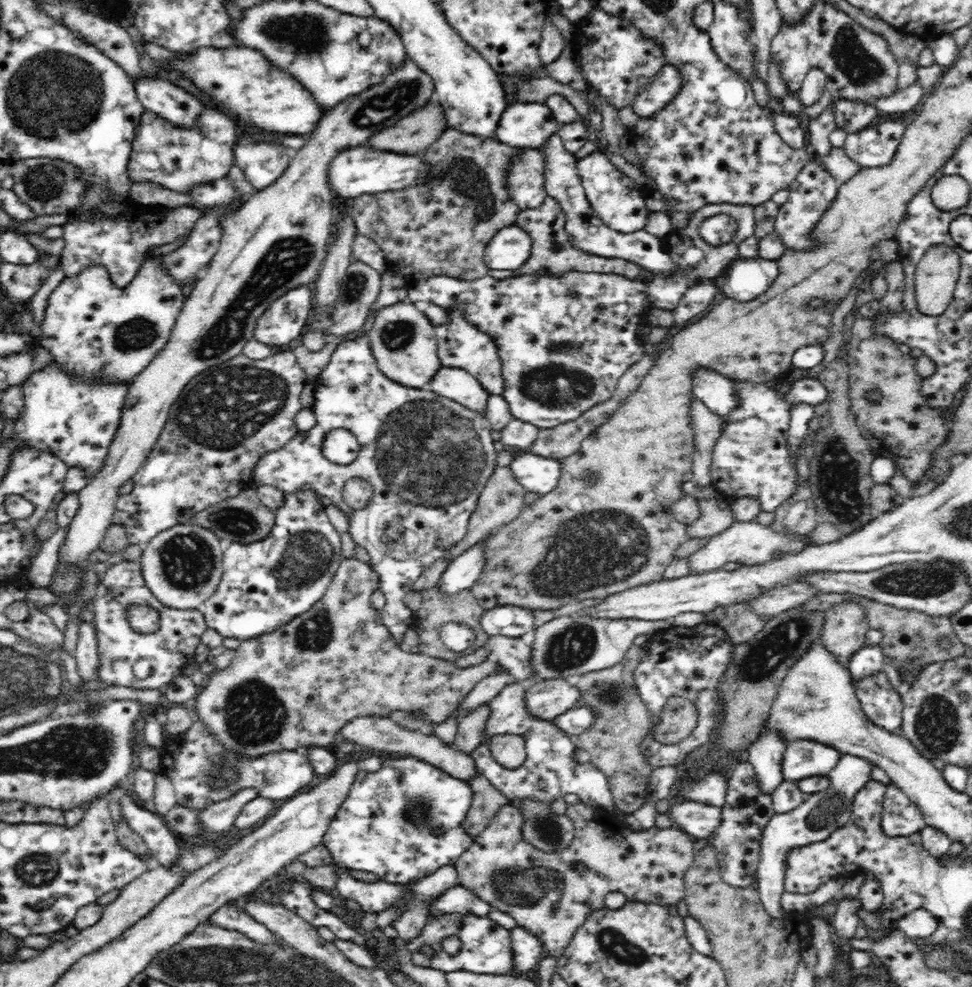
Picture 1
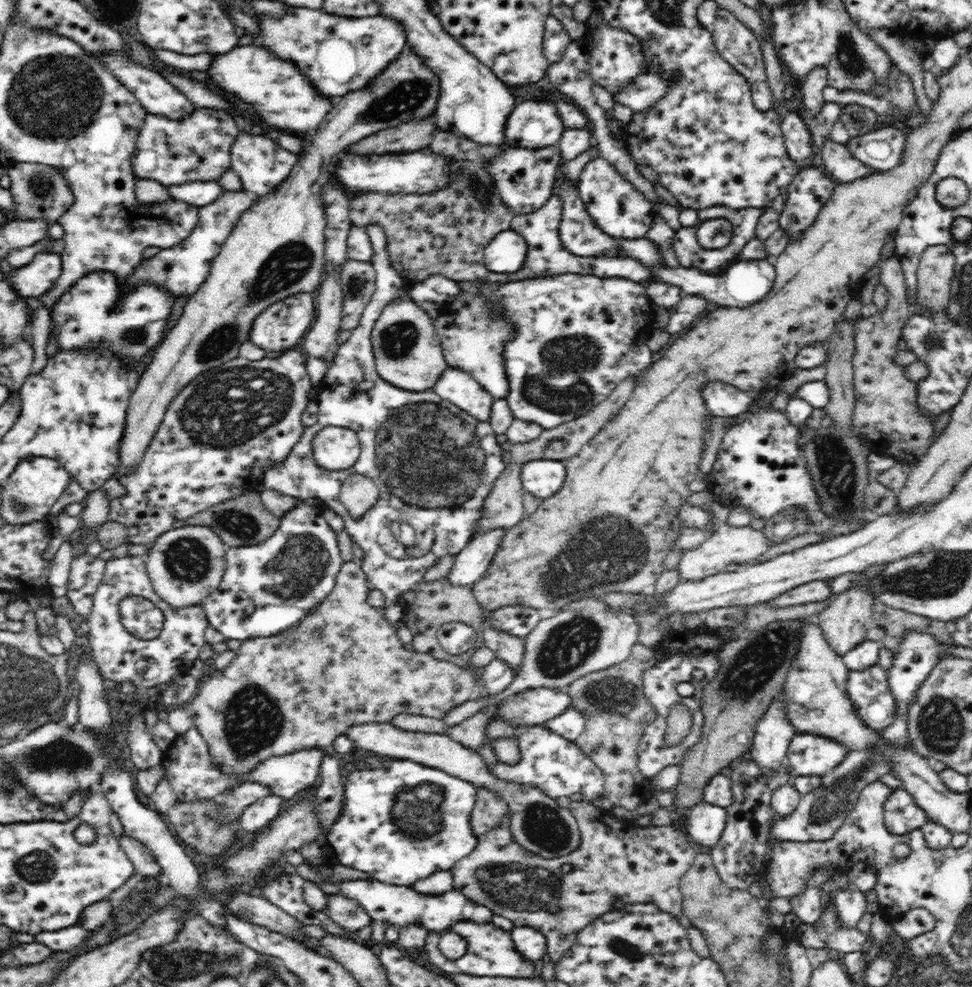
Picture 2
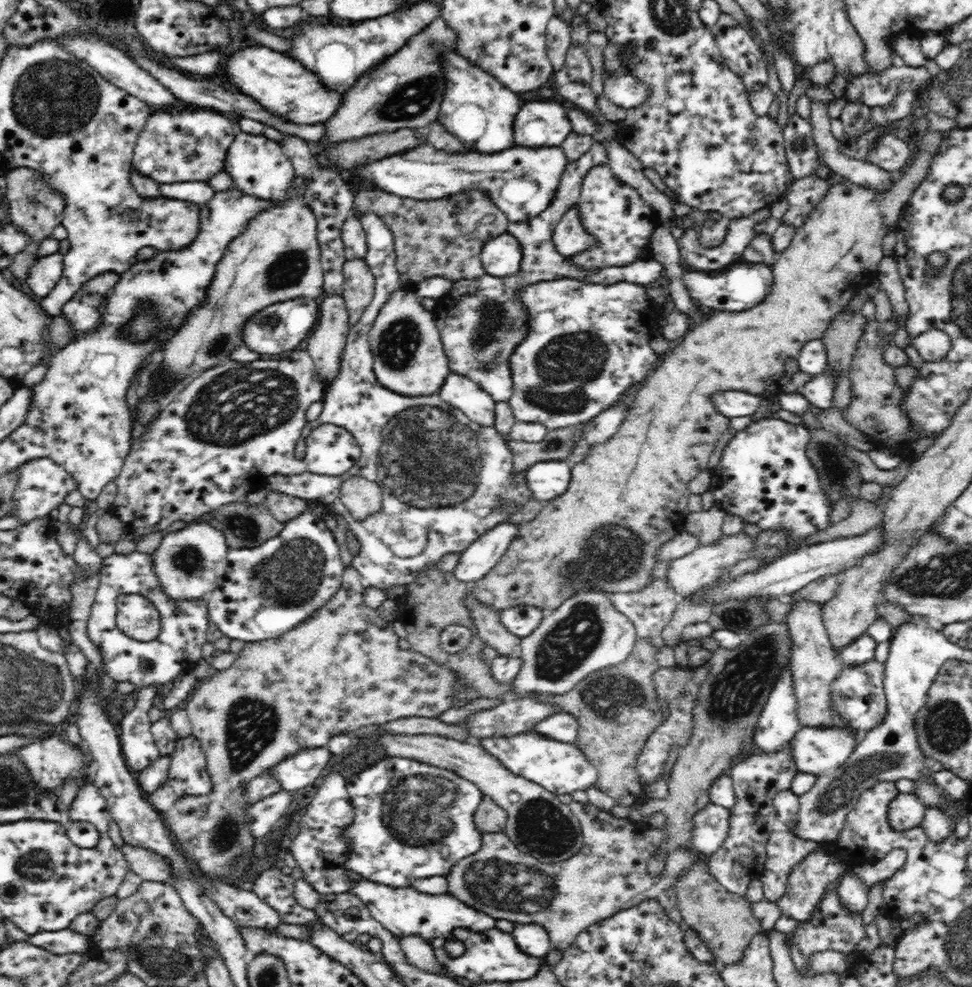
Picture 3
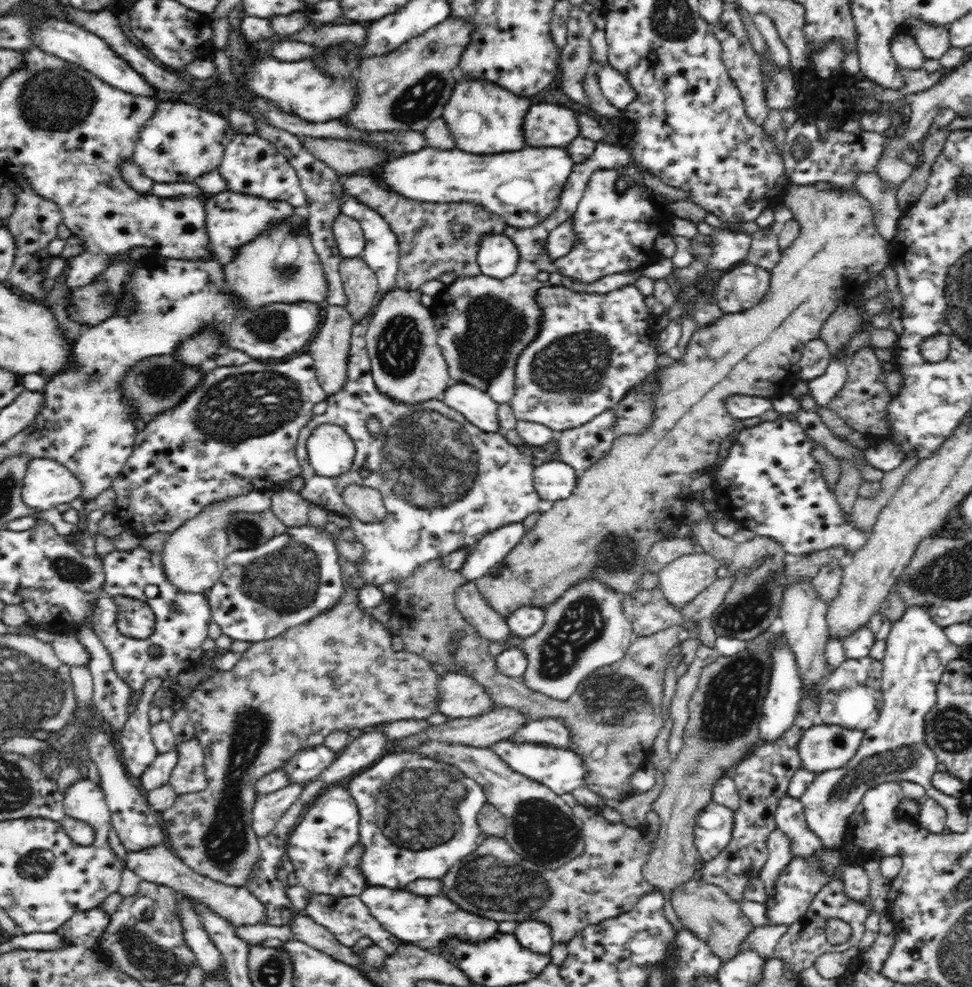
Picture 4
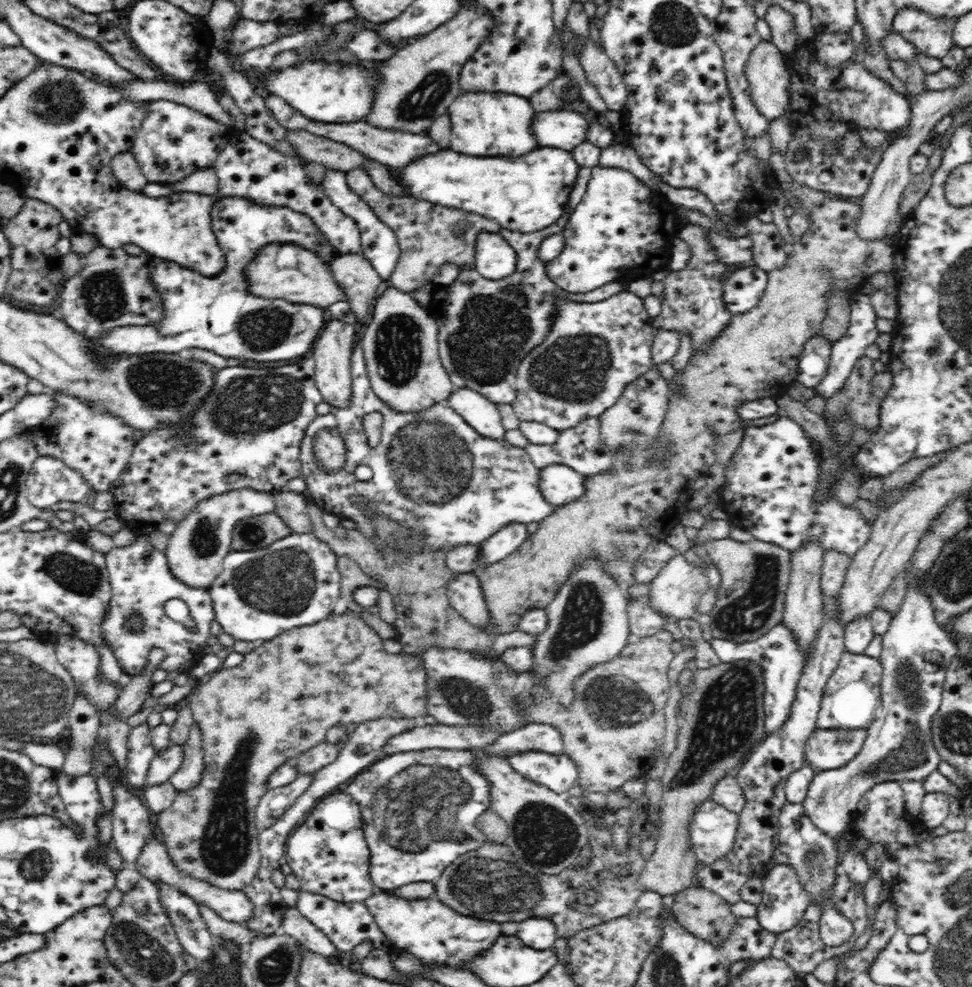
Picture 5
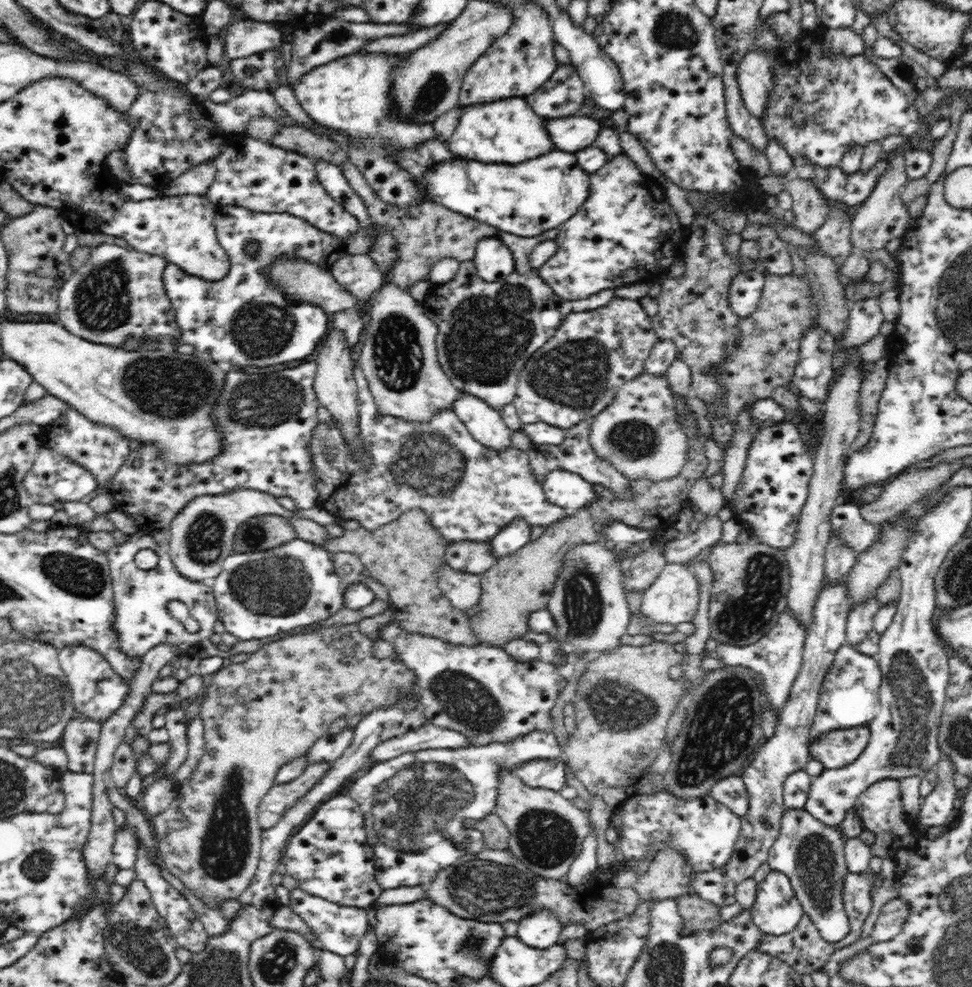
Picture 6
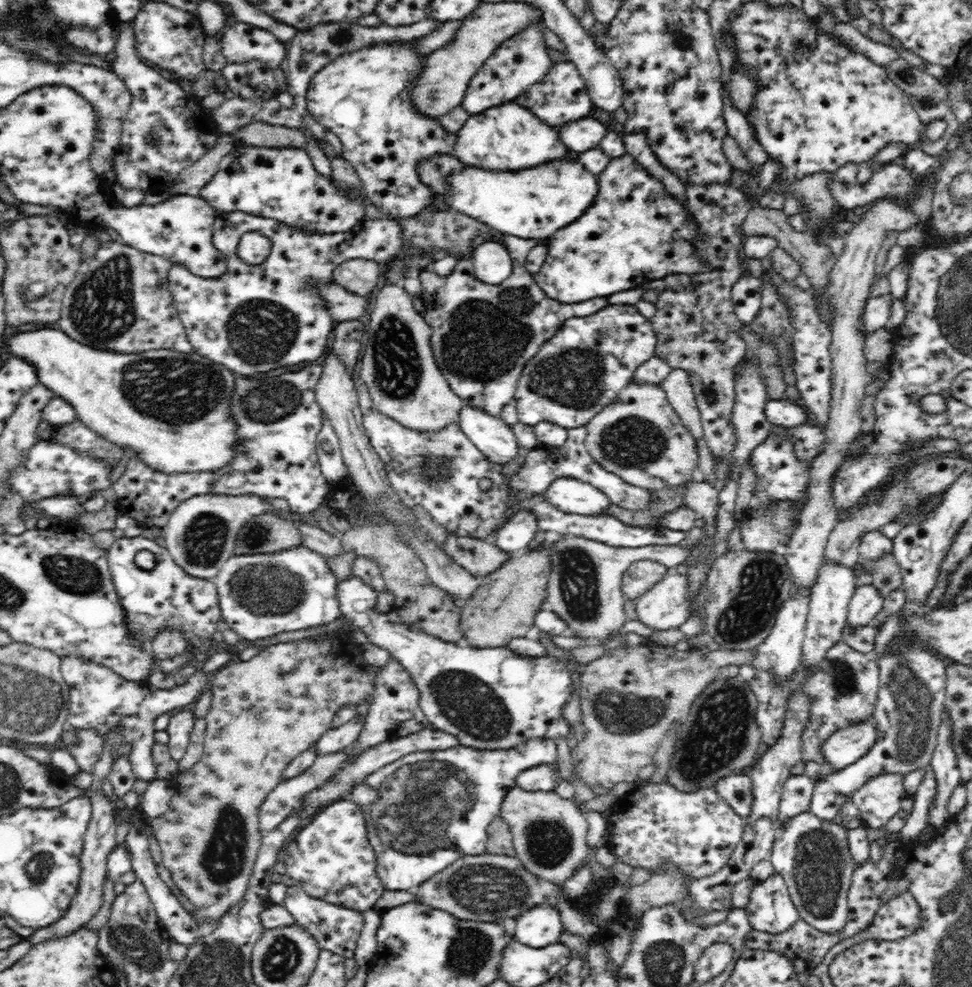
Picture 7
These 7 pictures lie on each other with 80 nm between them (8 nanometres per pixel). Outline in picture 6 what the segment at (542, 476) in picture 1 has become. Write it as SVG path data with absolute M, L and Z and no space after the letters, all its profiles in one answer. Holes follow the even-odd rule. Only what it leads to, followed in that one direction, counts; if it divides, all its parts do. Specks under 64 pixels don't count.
M553 470L542 484L546 498L568 512L590 504L594 500L594 484L588 483L579 474Z

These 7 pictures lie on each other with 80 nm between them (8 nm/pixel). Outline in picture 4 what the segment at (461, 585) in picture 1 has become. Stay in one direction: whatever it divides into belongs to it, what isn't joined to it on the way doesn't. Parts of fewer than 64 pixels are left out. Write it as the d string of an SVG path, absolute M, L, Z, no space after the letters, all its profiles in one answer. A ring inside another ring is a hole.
M522 523L508 524L489 532L470 548L468 558L459 572L466 580L477 581L490 568L503 561L523 536Z

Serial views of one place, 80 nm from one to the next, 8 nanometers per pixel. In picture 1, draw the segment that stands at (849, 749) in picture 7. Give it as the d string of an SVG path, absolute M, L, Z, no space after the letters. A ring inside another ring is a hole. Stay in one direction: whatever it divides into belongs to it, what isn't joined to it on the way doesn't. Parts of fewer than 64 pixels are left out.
M809 738L786 742L781 769L786 781L827 775L843 754Z

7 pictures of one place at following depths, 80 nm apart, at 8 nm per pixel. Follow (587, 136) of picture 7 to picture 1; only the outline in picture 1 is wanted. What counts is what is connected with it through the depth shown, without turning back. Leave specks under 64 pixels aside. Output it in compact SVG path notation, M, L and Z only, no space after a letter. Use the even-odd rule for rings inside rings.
M518 102L501 114L495 138L510 147L540 149L557 134L559 126L546 103Z

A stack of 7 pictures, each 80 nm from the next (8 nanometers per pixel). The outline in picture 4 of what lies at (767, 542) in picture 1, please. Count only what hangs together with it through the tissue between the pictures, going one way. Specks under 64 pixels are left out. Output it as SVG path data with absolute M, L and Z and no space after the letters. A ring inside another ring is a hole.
M708 552L679 556L659 570L656 587L664 599L681 612L722 574L724 564Z

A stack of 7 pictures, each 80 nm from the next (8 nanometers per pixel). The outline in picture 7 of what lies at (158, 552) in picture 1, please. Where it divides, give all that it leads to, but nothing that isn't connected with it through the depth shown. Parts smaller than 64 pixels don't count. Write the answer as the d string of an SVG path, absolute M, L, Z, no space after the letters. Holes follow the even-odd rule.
M204 494L187 498L170 514L163 527L163 538L170 556L188 574L196 578L212 579L220 567L235 554L238 533L258 514L274 510L272 504L262 502L256 495Z

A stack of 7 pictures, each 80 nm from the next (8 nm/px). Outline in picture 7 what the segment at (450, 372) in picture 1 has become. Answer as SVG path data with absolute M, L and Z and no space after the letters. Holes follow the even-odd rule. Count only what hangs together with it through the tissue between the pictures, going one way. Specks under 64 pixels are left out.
M465 404L460 411L458 426L488 461L504 465L516 459L519 444L510 429L511 426L500 417L490 416Z

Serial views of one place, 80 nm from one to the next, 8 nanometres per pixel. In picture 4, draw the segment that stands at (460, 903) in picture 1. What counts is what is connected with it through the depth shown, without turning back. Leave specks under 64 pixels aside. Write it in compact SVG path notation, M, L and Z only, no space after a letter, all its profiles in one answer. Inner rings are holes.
M368 885L360 894L361 902L370 909L384 930L398 938L400 944L414 945L428 953L440 954L438 947L446 939L459 938L469 943L481 943L499 931L499 923L489 918L462 910L444 896L414 895L402 889L392 890Z

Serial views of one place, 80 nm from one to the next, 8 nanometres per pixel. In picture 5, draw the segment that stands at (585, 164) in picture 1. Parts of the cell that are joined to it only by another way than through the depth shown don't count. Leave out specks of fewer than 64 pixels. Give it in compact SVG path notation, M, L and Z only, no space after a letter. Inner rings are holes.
M594 167L584 196L561 232L564 246L544 270L570 294L584 294L617 279L626 286L632 280L667 270L672 241L683 227L677 209L663 192L644 184L629 170Z

